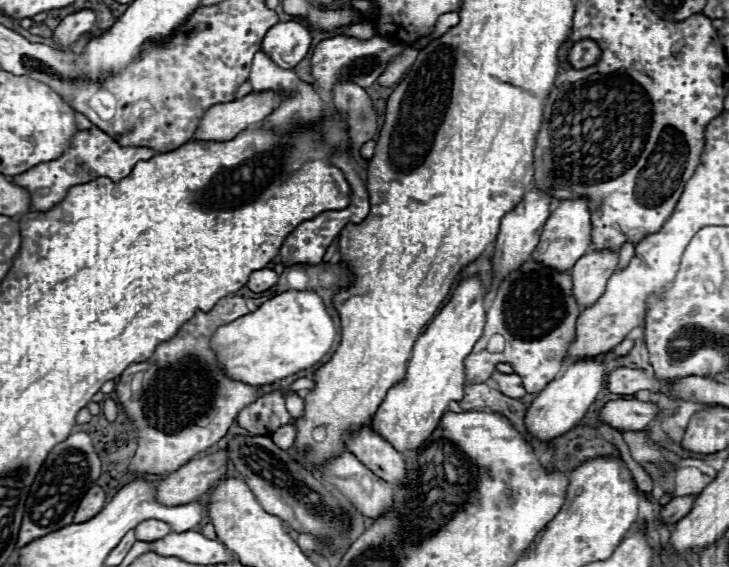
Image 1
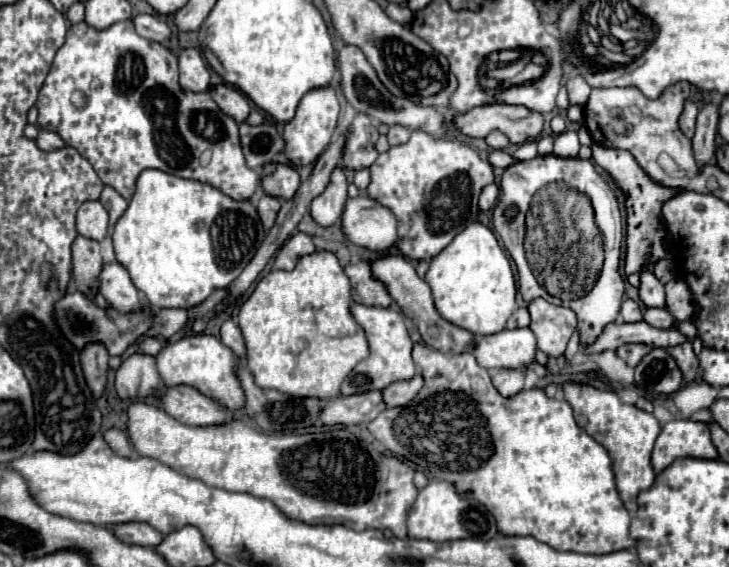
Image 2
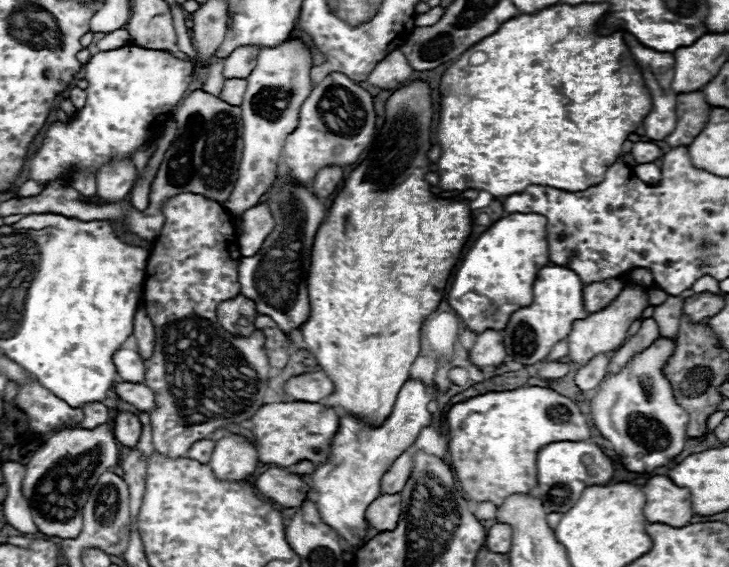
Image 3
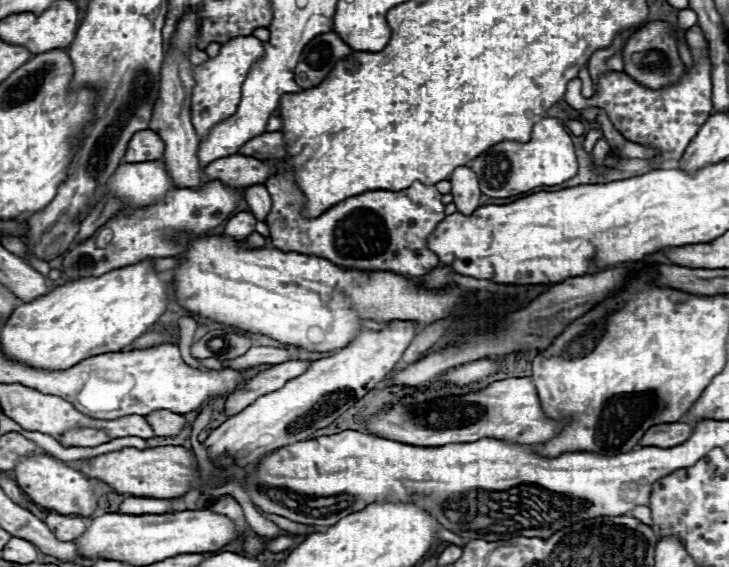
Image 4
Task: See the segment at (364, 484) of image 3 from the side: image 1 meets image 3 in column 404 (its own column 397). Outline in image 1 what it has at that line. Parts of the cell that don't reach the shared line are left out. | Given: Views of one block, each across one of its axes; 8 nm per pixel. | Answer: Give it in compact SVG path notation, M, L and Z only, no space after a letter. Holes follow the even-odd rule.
M478 276L460 280L450 302L440 310L438 316L434 316L426 332L416 340L406 376L388 390L384 402L376 410L372 420L374 432L378 432L398 452L420 448L438 426L448 402L464 398L464 360L484 330L484 296L486 290Z

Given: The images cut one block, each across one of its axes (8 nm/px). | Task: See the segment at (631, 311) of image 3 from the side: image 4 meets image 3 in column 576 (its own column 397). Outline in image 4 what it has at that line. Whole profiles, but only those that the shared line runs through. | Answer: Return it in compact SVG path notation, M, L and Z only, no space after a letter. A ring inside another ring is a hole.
M392 320L382 330L360 330L346 348L340 348L328 358L310 364L308 372L286 382L280 390L260 396L250 408L244 408L236 416L228 418L222 426L210 432L206 446L210 456L224 452L238 454L236 462L240 466L252 464L258 458L302 440L310 440L312 432L326 428L338 416L342 416L354 402L358 402L366 392L376 388L402 360L404 350L416 336L416 322L412 320Z

